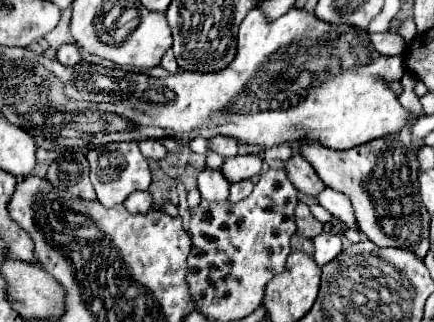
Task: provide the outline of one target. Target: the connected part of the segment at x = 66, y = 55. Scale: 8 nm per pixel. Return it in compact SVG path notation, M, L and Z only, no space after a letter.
M61 45L57 49L57 61L63 63L63 65L75 65L81 61L81 55L79 55L79 47L77 45Z

